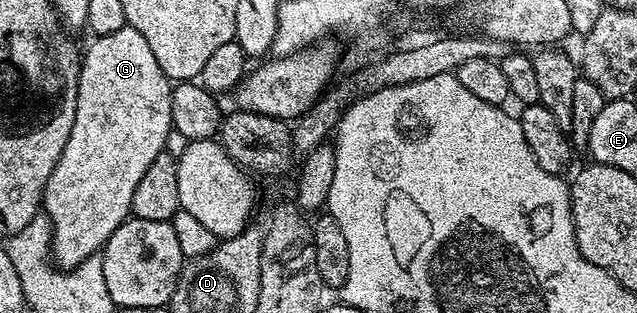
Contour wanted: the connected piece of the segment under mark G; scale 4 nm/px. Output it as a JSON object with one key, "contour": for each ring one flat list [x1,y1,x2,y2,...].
{"contour":[[127,25,118,28,118,32,110,32,110,36,102,36,93,41,93,46,83,51,80,64,80,83,78,84,78,108,74,116,74,128,70,128,70,140,66,140,66,148,54,164,54,172,50,172,50,180,46,180,44,189,44,201,42,203,43,213,47,214,48,222,52,225,52,236,50,239,50,258,61,271,73,270,82,260,99,255,103,251,105,244,110,240,110,236,115,230,127,222,132,214,132,197,134,188,138,188,138,180,150,168,154,161,154,156,165,153,167,134,172,128,172,117,170,116,170,100,172,99,173,83,158,68,158,60,154,60,154,52,150,52,150,44,146,44,146,36,138,32,133,26]]}

